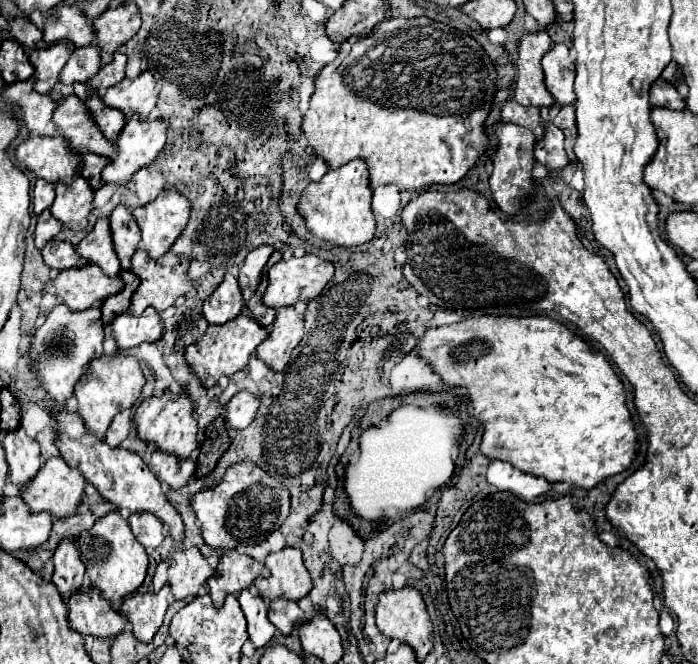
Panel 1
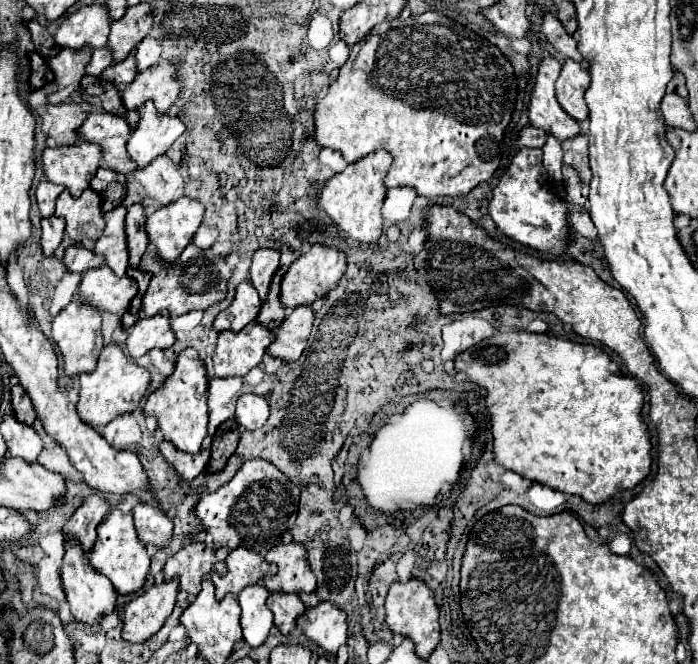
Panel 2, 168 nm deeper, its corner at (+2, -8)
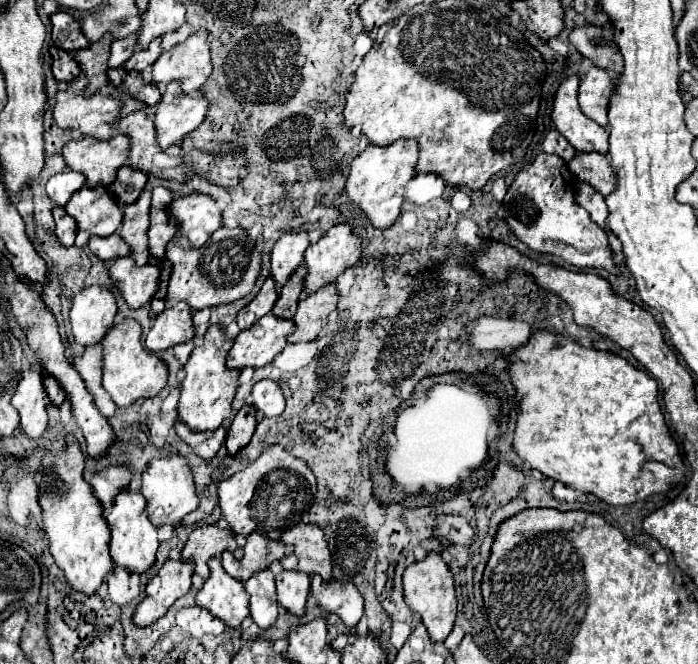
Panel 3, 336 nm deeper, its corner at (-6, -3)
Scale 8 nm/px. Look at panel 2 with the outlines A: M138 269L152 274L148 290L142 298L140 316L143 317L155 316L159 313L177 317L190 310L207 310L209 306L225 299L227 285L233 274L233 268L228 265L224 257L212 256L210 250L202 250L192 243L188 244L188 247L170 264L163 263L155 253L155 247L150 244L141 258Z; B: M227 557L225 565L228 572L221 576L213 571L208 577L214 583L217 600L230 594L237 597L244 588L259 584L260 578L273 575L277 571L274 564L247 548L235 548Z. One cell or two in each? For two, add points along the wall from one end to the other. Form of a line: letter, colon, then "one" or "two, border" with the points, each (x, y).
A: one
B: one

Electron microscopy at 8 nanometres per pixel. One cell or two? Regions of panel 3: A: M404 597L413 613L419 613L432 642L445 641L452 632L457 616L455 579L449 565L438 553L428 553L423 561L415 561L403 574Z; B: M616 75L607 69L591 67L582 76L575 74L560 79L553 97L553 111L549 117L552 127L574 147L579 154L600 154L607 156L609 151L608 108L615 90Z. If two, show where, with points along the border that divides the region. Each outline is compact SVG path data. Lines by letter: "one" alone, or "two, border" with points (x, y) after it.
A: one
B: two, border (581, 76), (577, 93), (580, 109), (587, 116), (606, 128)

